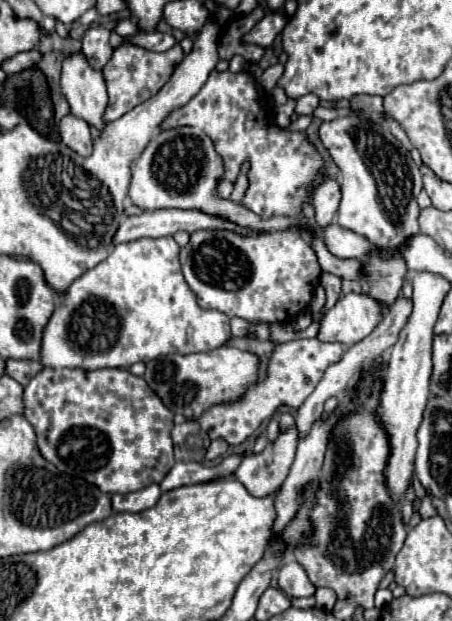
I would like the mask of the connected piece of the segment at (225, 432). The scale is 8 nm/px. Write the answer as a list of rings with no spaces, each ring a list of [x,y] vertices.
[[[317,338],[283,342],[277,346],[273,358],[269,360],[267,378],[263,382],[249,386],[241,402],[209,408],[197,422],[209,434],[211,440],[225,438],[229,444],[241,444],[261,426],[263,420],[271,418],[281,404],[287,404],[297,410],[305,402],[305,398],[311,394],[311,390],[315,390],[315,386],[319,384],[319,378],[323,378],[325,368],[337,362],[341,356],[343,356],[343,346],[339,342],[319,342]]]

